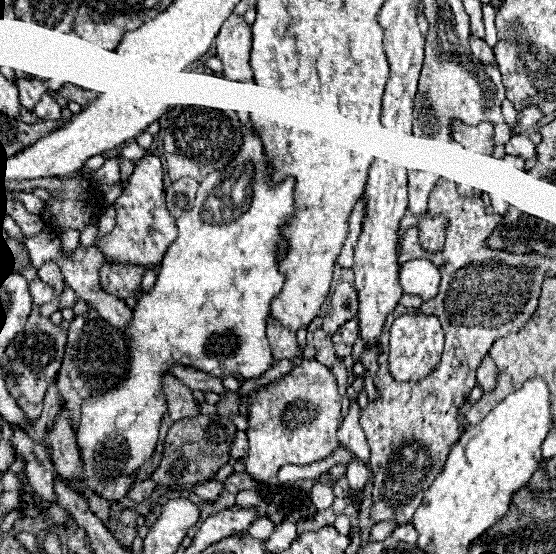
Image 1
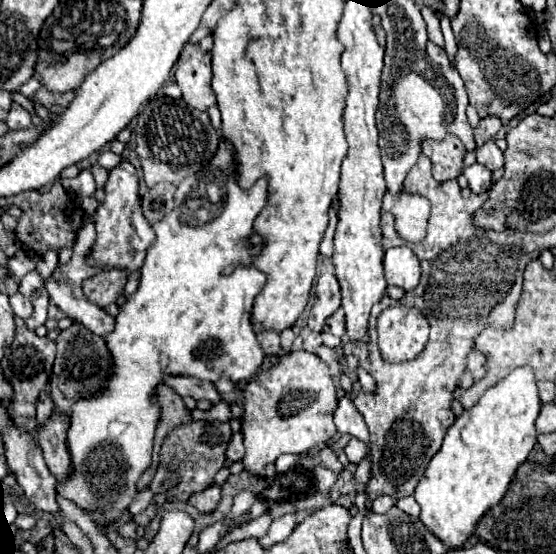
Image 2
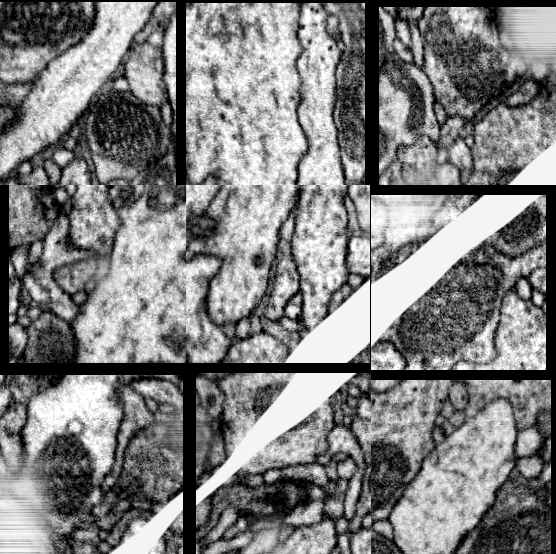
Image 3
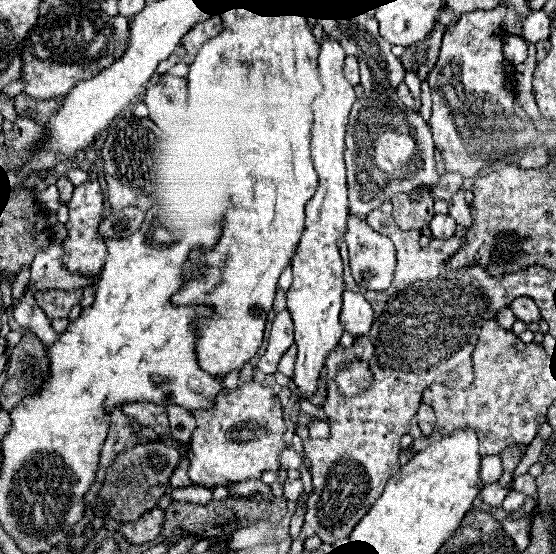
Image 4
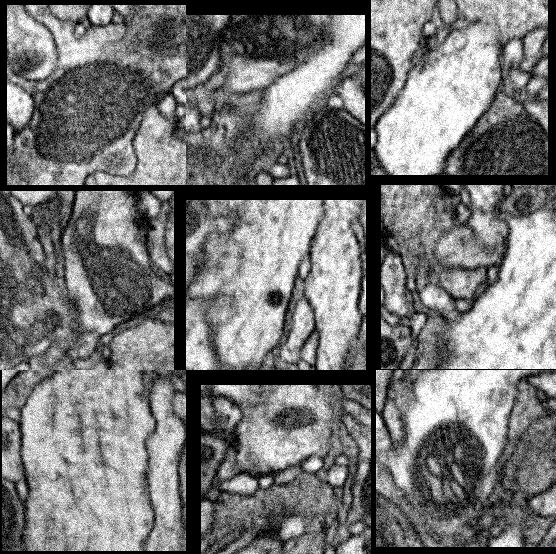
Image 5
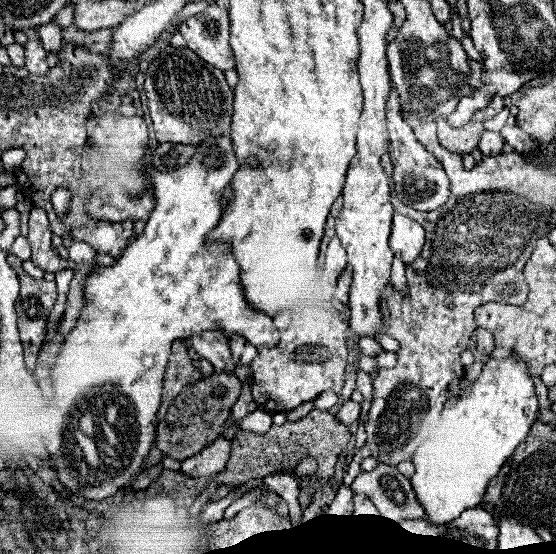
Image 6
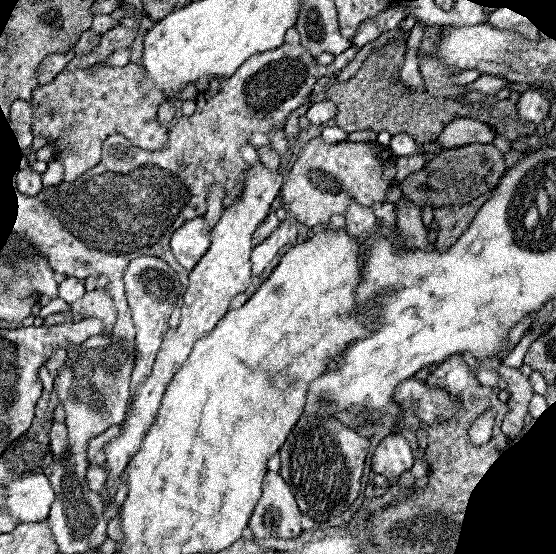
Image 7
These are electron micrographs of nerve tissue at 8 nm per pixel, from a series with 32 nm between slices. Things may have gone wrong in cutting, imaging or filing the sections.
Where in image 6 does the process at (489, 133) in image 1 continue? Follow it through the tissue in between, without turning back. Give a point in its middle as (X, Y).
(463, 142)

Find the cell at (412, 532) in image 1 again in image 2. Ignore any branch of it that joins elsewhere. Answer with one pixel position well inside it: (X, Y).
(407, 505)

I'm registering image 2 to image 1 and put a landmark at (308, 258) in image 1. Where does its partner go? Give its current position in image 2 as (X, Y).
(289, 251)

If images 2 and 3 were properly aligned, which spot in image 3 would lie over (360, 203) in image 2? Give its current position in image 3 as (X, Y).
(324, 193)

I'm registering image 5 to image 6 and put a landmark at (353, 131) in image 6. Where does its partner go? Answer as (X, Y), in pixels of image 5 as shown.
(144, 546)

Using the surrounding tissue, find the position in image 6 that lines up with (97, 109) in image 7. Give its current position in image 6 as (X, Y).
(548, 316)

